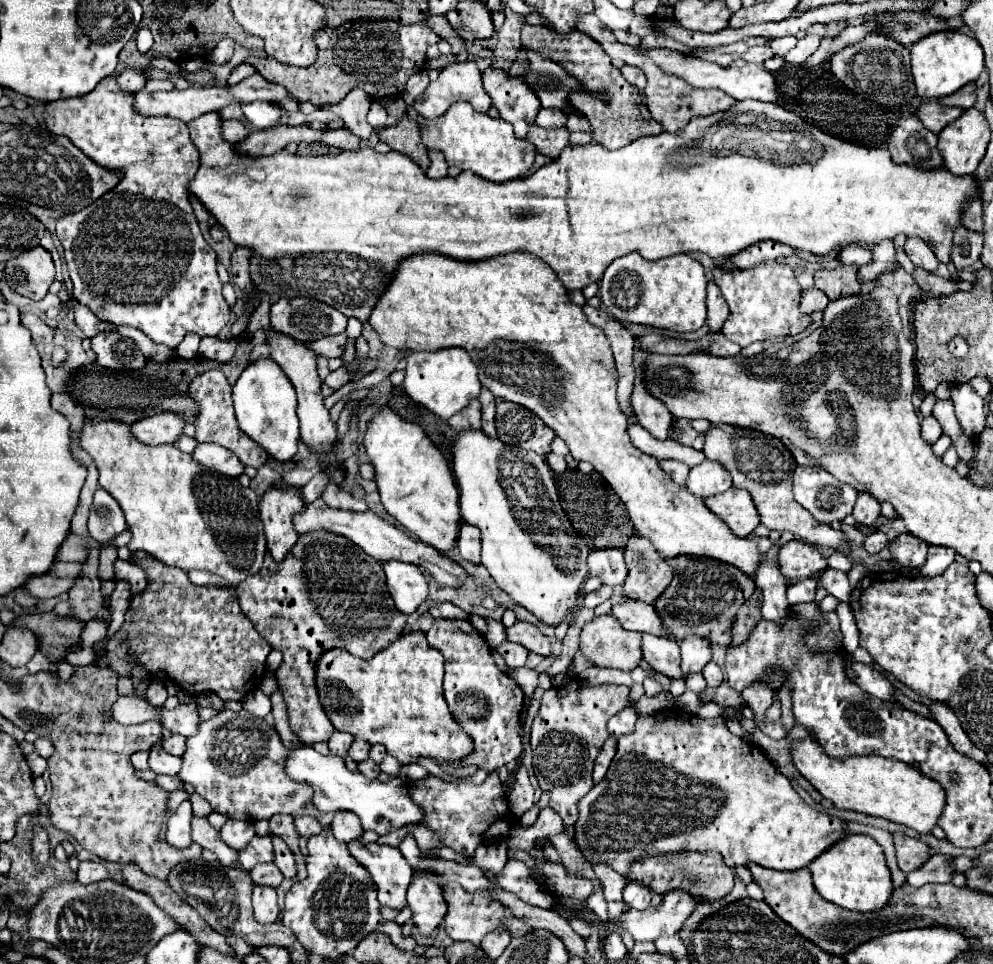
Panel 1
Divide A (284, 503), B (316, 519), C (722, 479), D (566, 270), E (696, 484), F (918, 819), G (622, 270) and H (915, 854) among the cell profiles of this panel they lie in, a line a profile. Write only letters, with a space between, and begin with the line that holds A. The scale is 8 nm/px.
A
B
C E
D
F
G
H

